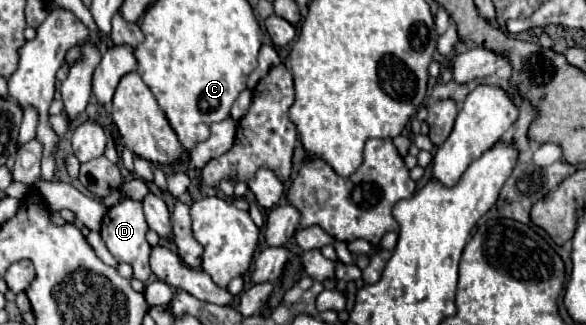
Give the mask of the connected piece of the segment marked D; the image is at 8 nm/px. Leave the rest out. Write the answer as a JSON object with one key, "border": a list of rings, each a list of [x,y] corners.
{"border":[[[123,198],[119,204],[109,208],[105,218],[103,218],[103,224],[101,224],[101,236],[103,236],[103,242],[109,248],[109,252],[115,256],[117,262],[131,264],[133,278],[137,278],[141,282],[147,282],[149,276],[151,276],[151,268],[149,268],[151,246],[145,240],[147,230],[149,230],[149,226],[145,222],[141,202],[135,202],[135,200],[129,200],[129,198]]]}

